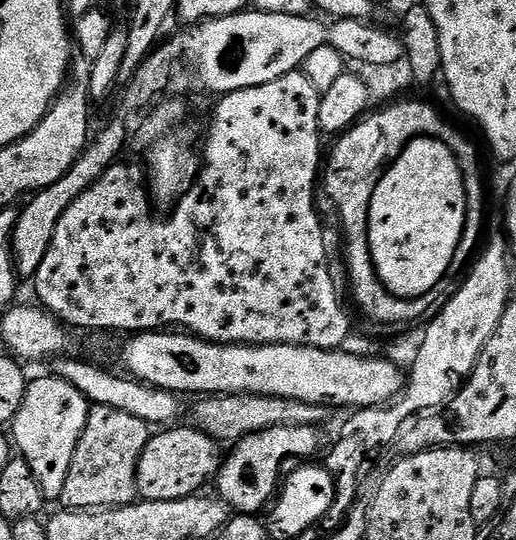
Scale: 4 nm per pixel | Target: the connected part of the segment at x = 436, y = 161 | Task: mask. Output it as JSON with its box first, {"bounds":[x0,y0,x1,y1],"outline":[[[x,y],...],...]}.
{"bounds":[371,139,467,301],"outline":[[[414,139],[403,150],[402,156],[387,168],[371,202],[371,260],[387,289],[397,296],[408,297],[413,301],[431,294],[431,290],[447,278],[447,273],[455,262],[466,216],[467,198],[463,171],[459,168],[455,154],[440,139]]]}

